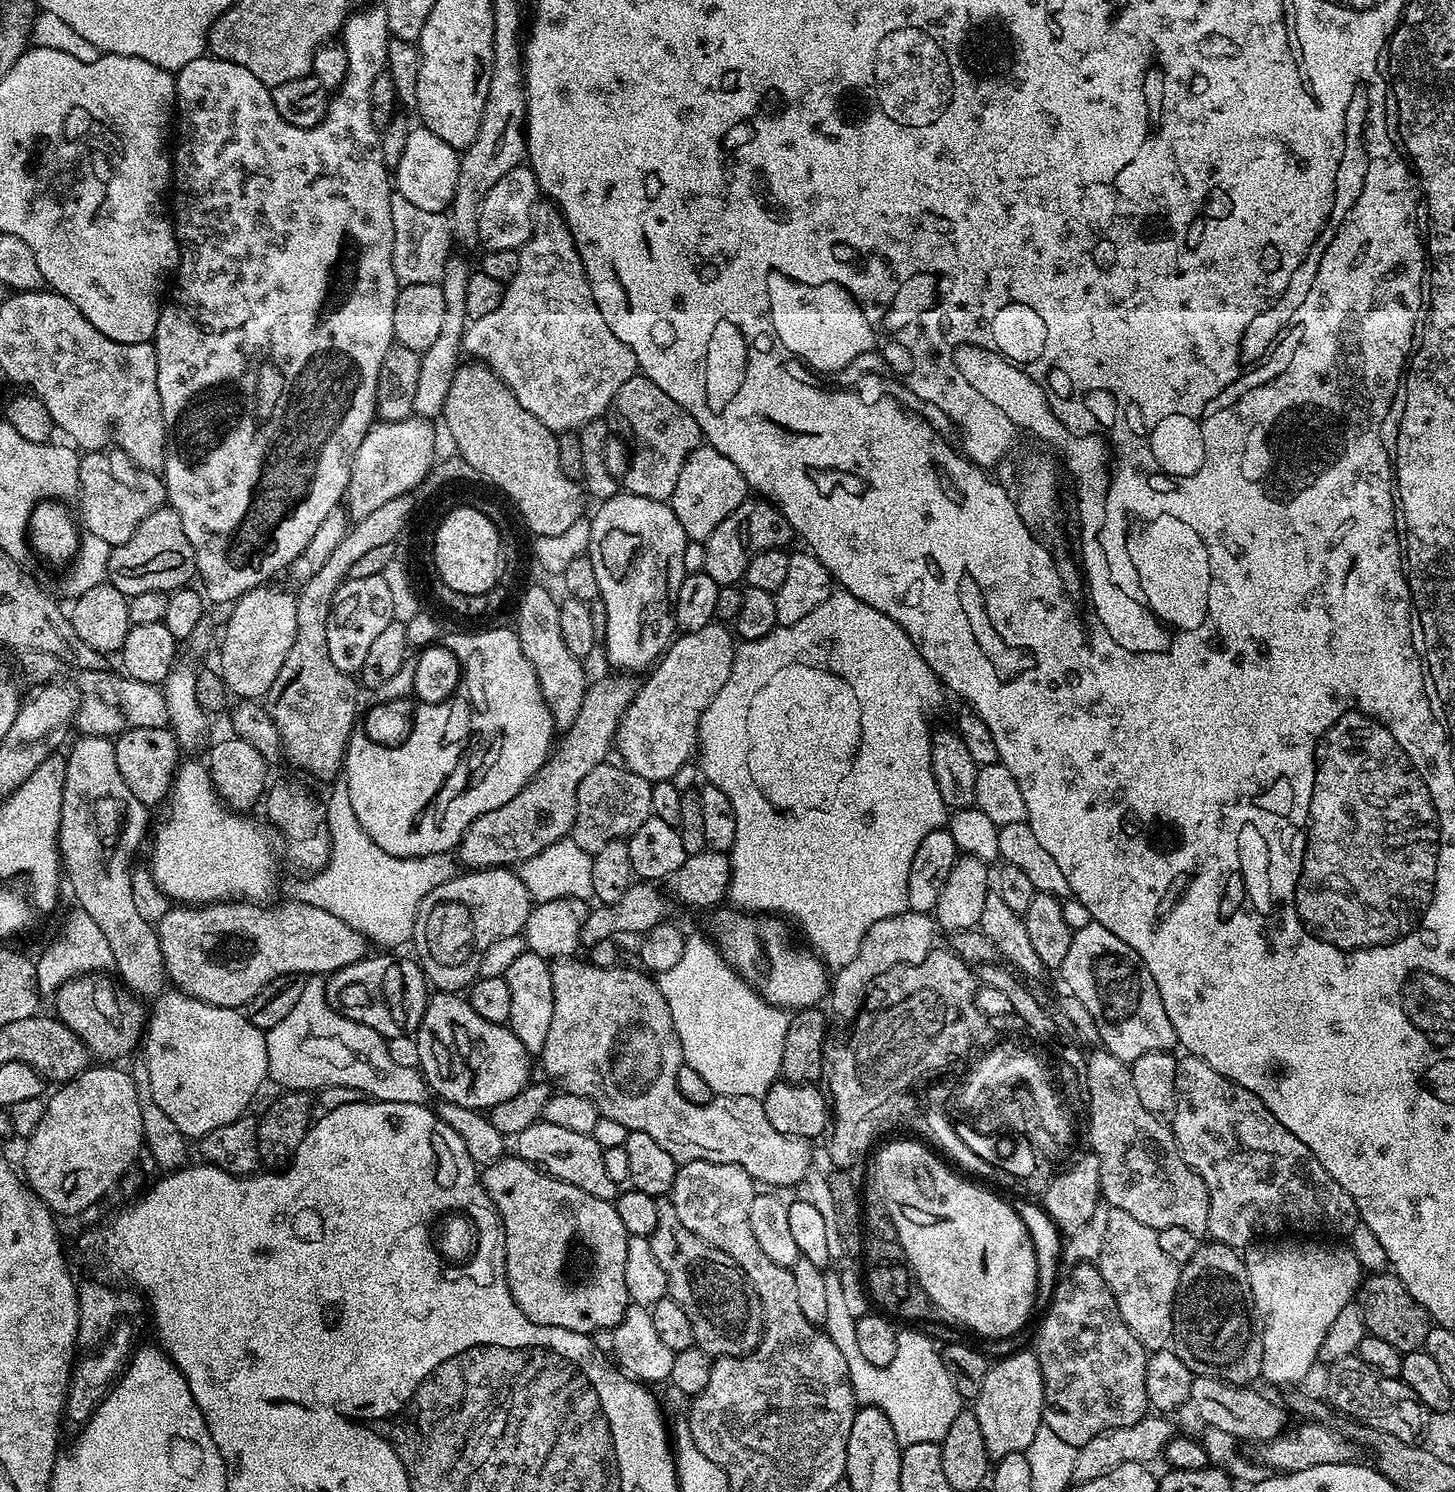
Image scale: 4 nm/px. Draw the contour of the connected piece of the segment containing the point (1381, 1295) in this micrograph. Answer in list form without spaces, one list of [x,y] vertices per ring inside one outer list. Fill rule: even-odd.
[[[1385,1270],[1365,1275],[1358,1289],[1358,1303],[1367,1335],[1383,1338],[1402,1354],[1423,1349],[1430,1317],[1426,1309],[1408,1293],[1406,1286],[1402,1286],[1395,1272]]]

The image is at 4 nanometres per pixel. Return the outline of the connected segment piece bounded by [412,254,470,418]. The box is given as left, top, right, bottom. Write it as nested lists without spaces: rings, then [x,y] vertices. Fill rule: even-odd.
[[[457,254],[448,257],[445,272],[439,282],[442,298],[446,300],[446,314],[442,322],[442,330],[434,346],[430,346],[421,355],[421,370],[418,379],[418,390],[415,391],[412,411],[420,418],[439,417],[444,410],[446,394],[450,394],[450,382],[454,382],[456,369],[462,363],[462,345],[464,342],[464,329],[469,323],[466,314],[466,282],[470,265]]]

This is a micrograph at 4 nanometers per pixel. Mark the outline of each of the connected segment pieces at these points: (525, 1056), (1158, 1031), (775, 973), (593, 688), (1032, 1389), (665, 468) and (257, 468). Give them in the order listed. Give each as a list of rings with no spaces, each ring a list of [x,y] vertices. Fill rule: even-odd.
[[[433,991],[414,1039],[418,1067],[440,1100],[487,1110],[498,1106],[498,1102],[506,1102],[506,1098],[514,1098],[530,1083],[532,1064],[526,1046],[518,1042],[511,1028],[478,1018],[463,995]]]
[[[1093,922],[1073,931],[1070,950],[1058,969],[1058,975],[1064,979],[1067,991],[1090,1010],[1094,1024],[1098,1026],[1103,1051],[1114,1054],[1114,1058],[1131,1062],[1142,1058],[1142,1054],[1172,1052],[1177,1047],[1174,1026],[1170,1026],[1170,1018],[1166,1018],[1166,1006],[1162,1006],[1162,994],[1158,994],[1158,986],[1154,978],[1150,978],[1150,970],[1146,970],[1140,956],[1130,950],[1122,938],[1114,938],[1106,926]]]
[[[731,907],[723,908],[715,913],[714,943],[723,954],[724,961],[768,1003],[785,1010],[799,1010],[817,1007],[820,999],[829,995],[829,969],[811,947],[792,941],[791,927],[783,928],[779,919],[768,914],[753,914],[743,910],[735,912]],[[760,960],[768,964],[760,964]]]
[[[612,675],[616,676],[604,676],[589,683],[578,718],[574,718],[569,728],[563,729],[548,761],[540,767],[538,774],[534,774],[532,781],[518,790],[506,806],[482,814],[468,827],[458,845],[458,860],[465,869],[519,866],[526,858],[542,854],[542,850],[571,833],[574,814],[578,814],[578,786],[582,786],[582,778],[586,778],[594,766],[609,759],[608,751],[613,751],[616,727],[638,691],[635,675]]]
[[[1021,1350],[997,1359],[989,1367],[986,1382],[982,1382],[982,1390],[974,1401],[974,1411],[978,1427],[982,1430],[982,1442],[986,1444],[986,1450],[993,1461],[1002,1459],[1006,1454],[1027,1453],[1030,1442],[1034,1442],[1034,1434],[1038,1434],[1044,1419],[1044,1383],[1035,1351]]]
[[[642,374],[622,382],[622,390],[618,390],[612,400],[612,408],[632,431],[632,469],[625,474],[624,480],[622,476],[623,487],[635,496],[671,501],[686,458],[702,443],[698,422],[694,422],[692,415],[682,410],[670,394],[658,390],[658,386]]]
[[[369,6],[353,11],[348,19],[344,21],[342,29],[342,47],[346,54],[346,78],[342,86],[337,88],[334,95],[328,101],[328,113],[322,122],[313,128],[299,128],[290,126],[278,110],[274,110],[272,93],[266,85],[258,82],[246,66],[238,66],[234,62],[219,60],[216,56],[205,54],[194,58],[194,62],[186,62],[180,71],[175,73],[176,78],[176,106],[174,109],[178,119],[174,124],[174,159],[172,161],[172,184],[174,191],[170,196],[170,215],[174,221],[176,230],[176,243],[180,246],[180,263],[177,264],[174,273],[174,283],[170,288],[170,295],[163,301],[154,337],[154,347],[156,349],[156,361],[158,362],[158,398],[162,398],[162,414],[164,421],[170,426],[170,443],[168,453],[164,459],[164,470],[162,479],[164,488],[168,492],[167,503],[182,518],[182,530],[186,530],[186,538],[196,551],[196,570],[198,580],[204,583],[202,592],[209,601],[216,604],[231,605],[233,602],[245,596],[250,590],[267,585],[268,580],[275,572],[291,569],[294,558],[306,550],[306,542],[314,538],[318,525],[324,521],[326,514],[333,512],[335,508],[341,507],[348,491],[350,482],[350,470],[354,462],[354,454],[358,454],[358,446],[362,446],[362,438],[366,438],[368,429],[372,427],[377,419],[376,410],[376,391],[378,390],[379,374],[384,368],[384,359],[387,351],[394,343],[392,331],[394,330],[394,302],[398,298],[401,286],[397,283],[394,270],[391,268],[391,251],[394,247],[394,223],[390,214],[390,200],[394,191],[393,181],[390,179],[390,169],[382,160],[382,150],[380,149],[380,132],[374,126],[372,115],[370,114],[370,86],[374,86],[374,78],[378,74],[386,71],[388,66],[388,42],[390,33],[388,31],[388,19],[386,10],[382,6]]]

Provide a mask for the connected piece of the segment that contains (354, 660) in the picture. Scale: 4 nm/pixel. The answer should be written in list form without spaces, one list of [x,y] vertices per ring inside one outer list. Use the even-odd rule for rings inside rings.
[[[382,575],[345,580],[336,592],[332,613],[328,619],[326,642],[330,646],[330,662],[334,662],[334,666],[338,666],[338,670],[343,672],[359,673],[362,662],[366,662],[366,653],[370,651],[370,645],[378,639],[382,630],[386,630],[386,626],[394,623],[393,610],[390,589]]]

